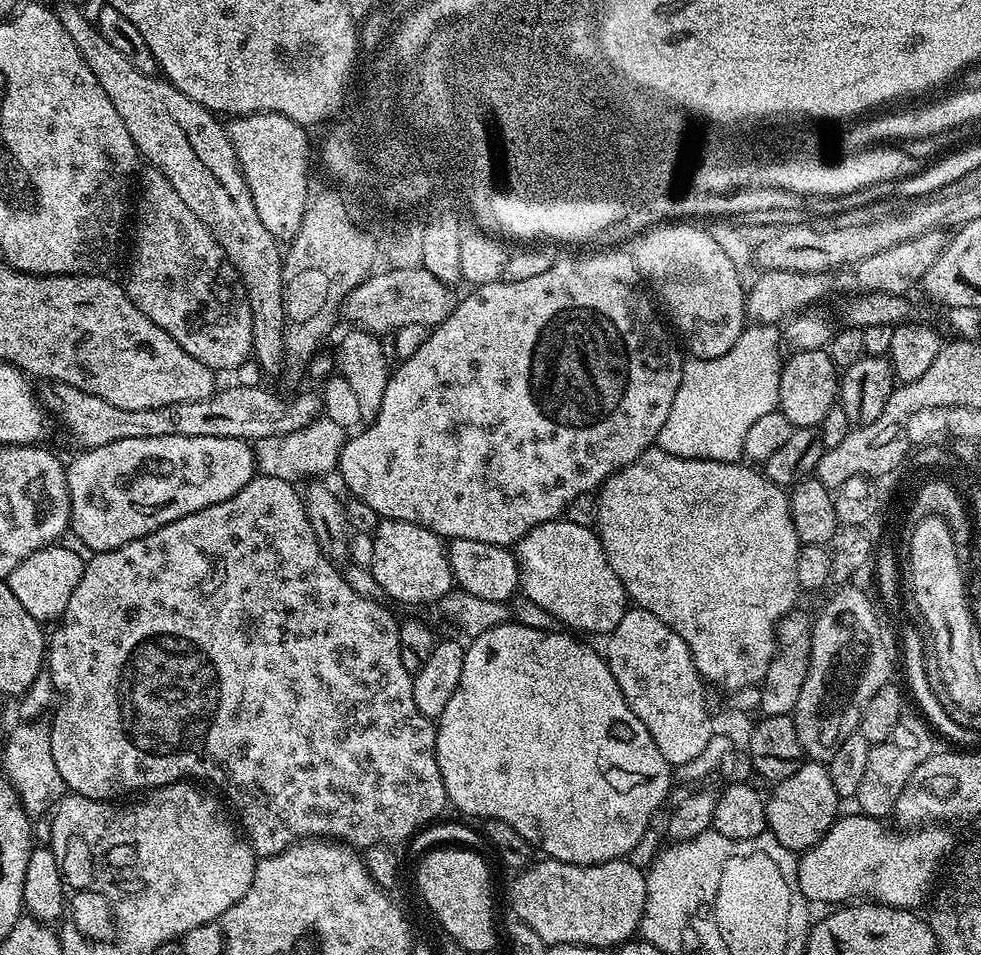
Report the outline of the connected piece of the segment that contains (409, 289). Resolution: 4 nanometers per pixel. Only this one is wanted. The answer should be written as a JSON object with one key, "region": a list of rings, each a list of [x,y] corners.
{"region":[[[424,268],[392,270],[369,275],[344,299],[342,316],[353,320],[357,329],[373,334],[395,333],[397,329],[420,323],[431,330],[451,314],[454,307],[453,289],[443,284]]]}

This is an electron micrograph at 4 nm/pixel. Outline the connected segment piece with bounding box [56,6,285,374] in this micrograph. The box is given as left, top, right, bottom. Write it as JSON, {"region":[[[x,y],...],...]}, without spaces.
{"region":[[[64,6],[57,9],[59,22],[65,27],[67,34],[74,41],[74,46],[86,59],[86,64],[93,71],[95,78],[106,96],[117,110],[119,118],[130,131],[131,140],[141,157],[148,159],[147,163],[157,168],[178,190],[178,198],[198,214],[198,218],[210,230],[210,234],[222,246],[226,258],[236,267],[240,275],[240,283],[244,290],[244,297],[248,299],[250,314],[252,315],[252,356],[261,373],[279,373],[284,366],[284,287],[282,286],[282,248],[274,234],[262,226],[262,218],[258,218],[258,210],[254,210],[254,198],[244,181],[240,164],[236,161],[236,152],[232,149],[227,129],[217,121],[213,113],[206,111],[198,102],[187,98],[173,84],[163,77],[140,72],[128,56],[119,53],[114,46],[107,42],[95,23],[74,6]]]}

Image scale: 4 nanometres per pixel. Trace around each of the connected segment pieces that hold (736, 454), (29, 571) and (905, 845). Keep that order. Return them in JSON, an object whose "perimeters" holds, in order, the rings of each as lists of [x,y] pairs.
{"perimeters":[[[[752,322],[745,327],[743,334],[738,338],[738,342],[734,342],[734,346],[730,346],[730,350],[726,350],[726,354],[722,354],[718,358],[710,358],[709,360],[685,359],[684,369],[682,370],[682,382],[678,382],[678,394],[674,394],[674,406],[670,406],[670,415],[666,417],[666,426],[662,426],[660,431],[659,448],[667,452],[673,452],[675,456],[690,458],[691,460],[739,461],[744,455],[746,434],[750,431],[752,421],[763,418],[765,414],[775,412],[780,407],[780,370],[782,367],[780,348],[782,349],[782,332],[777,325]]],[[[60,542],[49,544],[47,548],[30,554],[30,558],[18,562],[18,566],[14,566],[12,573],[6,577],[14,598],[22,602],[26,614],[41,622],[56,622],[63,617],[66,602],[70,602],[70,594],[74,594],[74,586],[78,586],[84,573],[85,557],[62,545]]],[[[863,814],[855,815],[841,815],[832,825],[831,830],[813,848],[807,848],[799,853],[798,863],[795,865],[796,880],[794,876],[794,884],[799,895],[801,892],[806,899],[813,900],[816,904],[832,904],[828,906],[840,906],[845,902],[856,902],[861,898],[867,898],[877,904],[888,904],[891,908],[919,909],[919,904],[924,899],[925,901],[929,899],[944,859],[946,864],[949,857],[953,855],[952,832],[948,829],[951,827],[925,826],[897,831],[895,827],[887,828],[884,825],[887,823],[883,819]]]]}

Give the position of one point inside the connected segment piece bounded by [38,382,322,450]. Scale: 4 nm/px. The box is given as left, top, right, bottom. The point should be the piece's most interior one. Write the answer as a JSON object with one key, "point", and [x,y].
{"point":[250,413]}

